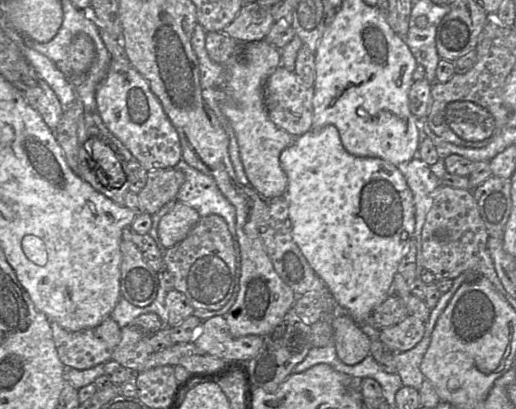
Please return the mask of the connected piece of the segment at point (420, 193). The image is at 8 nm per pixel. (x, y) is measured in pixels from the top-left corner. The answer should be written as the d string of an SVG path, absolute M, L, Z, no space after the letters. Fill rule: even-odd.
M414 157L404 165L398 165L409 186L415 206L415 229L416 240L416 278L420 278L422 265L422 242L421 233L426 215L431 208L433 192L440 185L440 180L433 174L429 165L419 157Z

